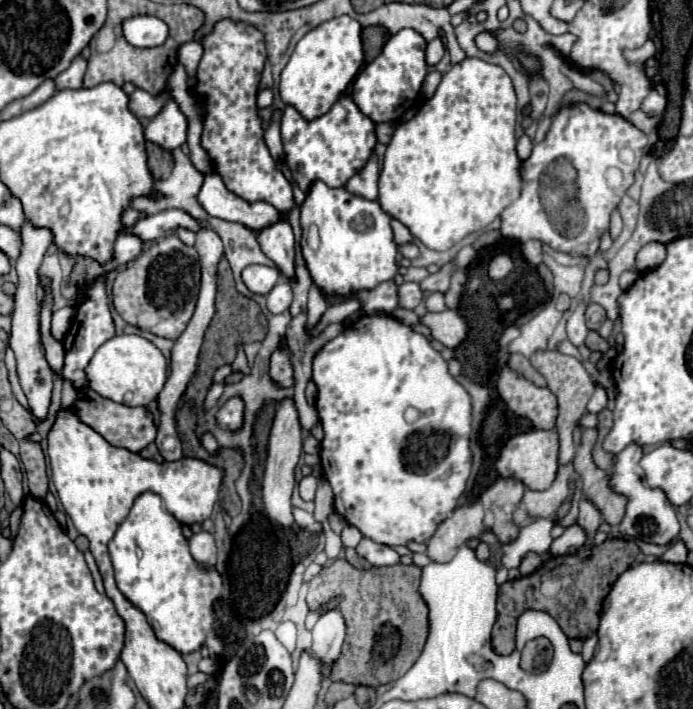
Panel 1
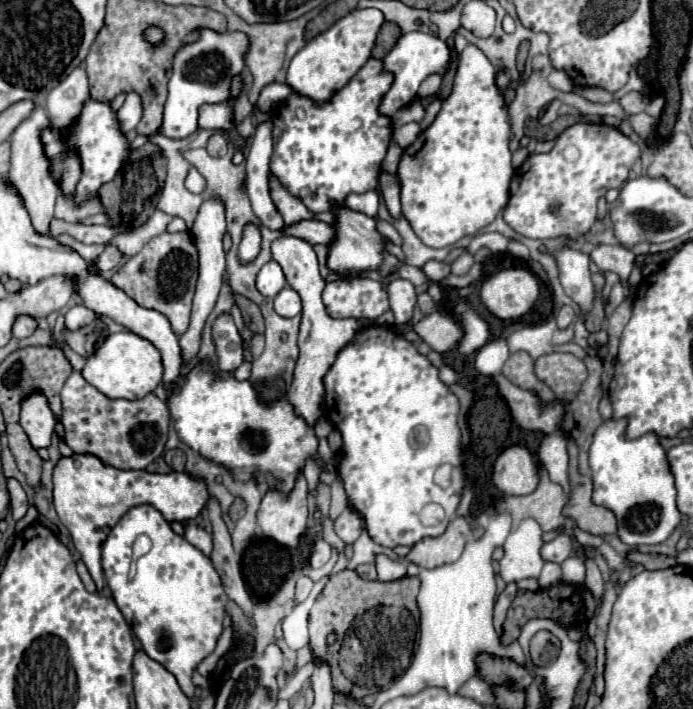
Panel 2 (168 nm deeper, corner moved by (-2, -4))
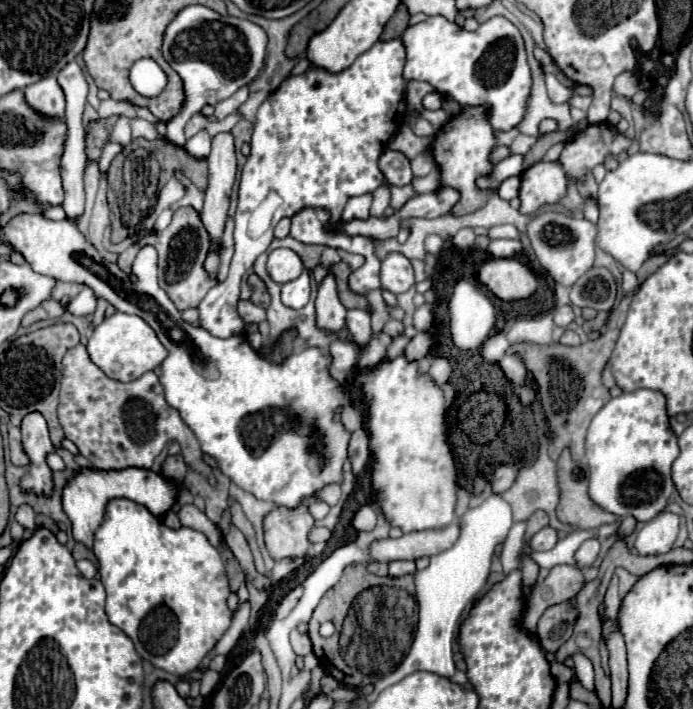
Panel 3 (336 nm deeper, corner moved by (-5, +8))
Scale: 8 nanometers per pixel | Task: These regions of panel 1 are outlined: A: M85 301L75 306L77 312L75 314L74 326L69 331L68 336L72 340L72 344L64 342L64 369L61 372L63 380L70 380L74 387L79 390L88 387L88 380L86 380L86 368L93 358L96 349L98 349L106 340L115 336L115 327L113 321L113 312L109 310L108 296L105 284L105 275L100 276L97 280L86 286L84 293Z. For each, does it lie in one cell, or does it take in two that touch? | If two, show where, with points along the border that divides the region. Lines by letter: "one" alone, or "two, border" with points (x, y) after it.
A: one

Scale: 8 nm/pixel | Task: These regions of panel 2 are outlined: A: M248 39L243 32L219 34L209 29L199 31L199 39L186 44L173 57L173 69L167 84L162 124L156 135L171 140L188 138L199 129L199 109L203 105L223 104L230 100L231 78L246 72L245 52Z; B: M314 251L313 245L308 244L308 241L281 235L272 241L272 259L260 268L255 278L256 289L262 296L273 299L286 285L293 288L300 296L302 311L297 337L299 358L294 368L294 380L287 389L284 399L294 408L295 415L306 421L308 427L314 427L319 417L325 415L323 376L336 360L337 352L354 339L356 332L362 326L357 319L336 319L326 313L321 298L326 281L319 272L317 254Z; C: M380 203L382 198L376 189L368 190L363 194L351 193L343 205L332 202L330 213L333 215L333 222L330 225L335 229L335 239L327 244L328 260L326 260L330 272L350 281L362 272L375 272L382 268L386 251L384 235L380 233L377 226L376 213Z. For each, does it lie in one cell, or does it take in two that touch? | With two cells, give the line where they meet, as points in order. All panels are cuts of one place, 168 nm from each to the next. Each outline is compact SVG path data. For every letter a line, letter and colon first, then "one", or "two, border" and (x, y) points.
A: one
B: two, border (272, 259), (278, 264), (287, 284)
C: two, border (343, 205), (360, 211), (376, 217)

